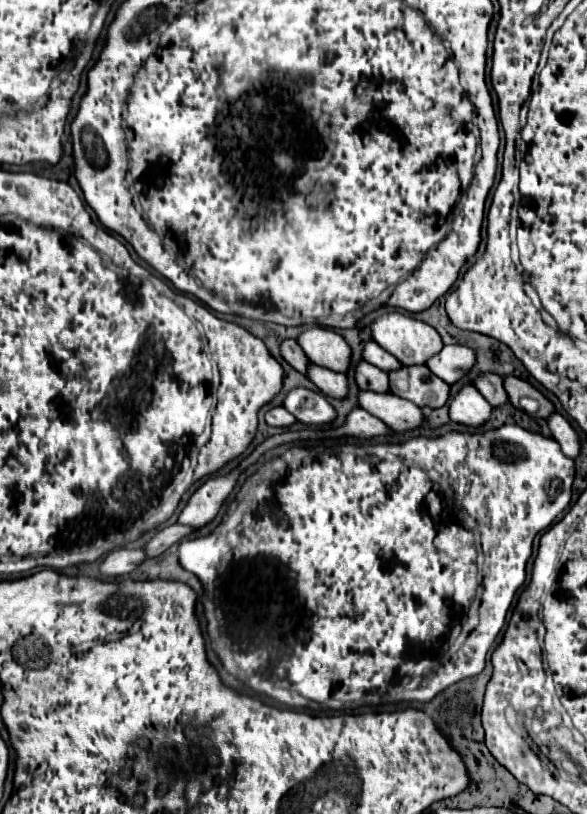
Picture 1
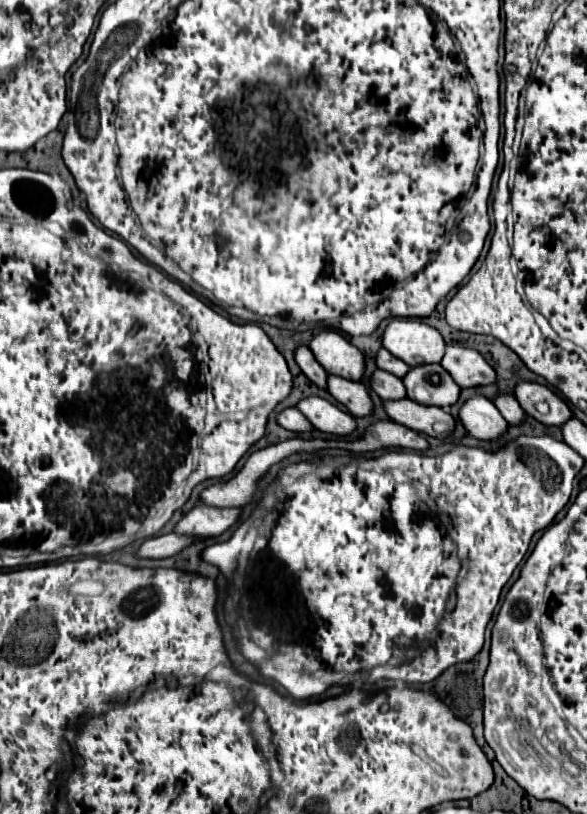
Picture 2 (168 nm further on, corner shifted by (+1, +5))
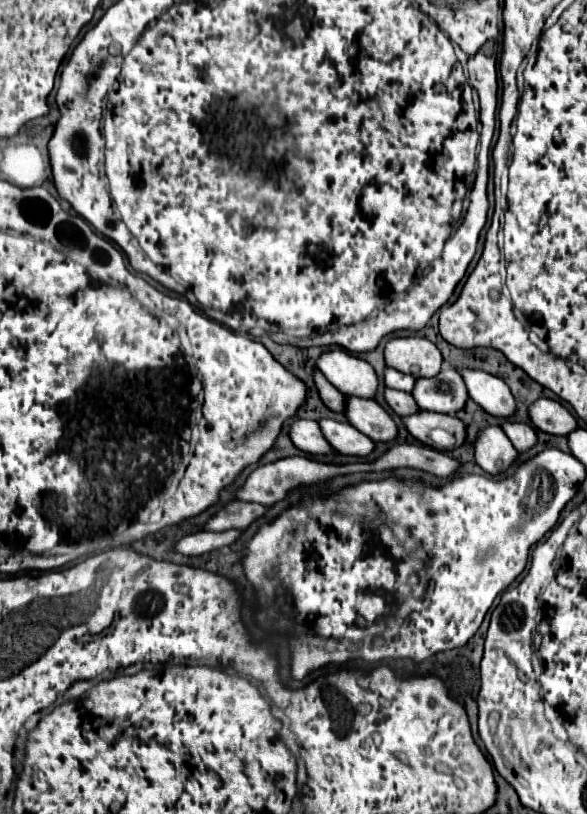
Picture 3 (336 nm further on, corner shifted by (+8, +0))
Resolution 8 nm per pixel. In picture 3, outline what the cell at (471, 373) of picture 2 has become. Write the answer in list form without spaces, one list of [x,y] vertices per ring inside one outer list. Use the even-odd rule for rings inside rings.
[[[456,368],[456,372],[464,378],[470,398],[480,404],[488,414],[504,418],[514,414],[514,396],[510,394],[510,388],[504,384],[502,378],[486,374],[484,370]]]

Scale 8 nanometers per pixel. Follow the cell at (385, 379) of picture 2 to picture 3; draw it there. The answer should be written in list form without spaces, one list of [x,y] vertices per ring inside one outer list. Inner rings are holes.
[[[384,388],[384,398],[388,402],[388,406],[398,414],[398,416],[408,416],[418,412],[418,404],[414,402],[412,394],[402,392],[402,390],[392,390],[392,388]]]

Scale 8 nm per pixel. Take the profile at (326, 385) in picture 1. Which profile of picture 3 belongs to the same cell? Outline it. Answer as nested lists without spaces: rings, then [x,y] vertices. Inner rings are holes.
[[[344,396],[344,414],[354,428],[364,432],[374,442],[390,442],[398,434],[388,412],[374,400]]]

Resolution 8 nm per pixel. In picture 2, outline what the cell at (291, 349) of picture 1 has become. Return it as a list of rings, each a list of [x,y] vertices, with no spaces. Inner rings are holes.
[[[299,347],[297,353],[295,353],[295,359],[301,367],[301,371],[307,375],[309,381],[313,381],[317,387],[321,389],[327,389],[327,373],[325,369],[317,363],[317,359],[313,357],[311,349],[309,347]]]

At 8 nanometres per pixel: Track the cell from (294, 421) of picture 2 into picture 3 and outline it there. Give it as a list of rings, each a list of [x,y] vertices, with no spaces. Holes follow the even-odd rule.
[[[294,420],[290,426],[290,438],[296,448],[308,454],[328,454],[332,446],[322,438],[320,426],[314,420]]]

